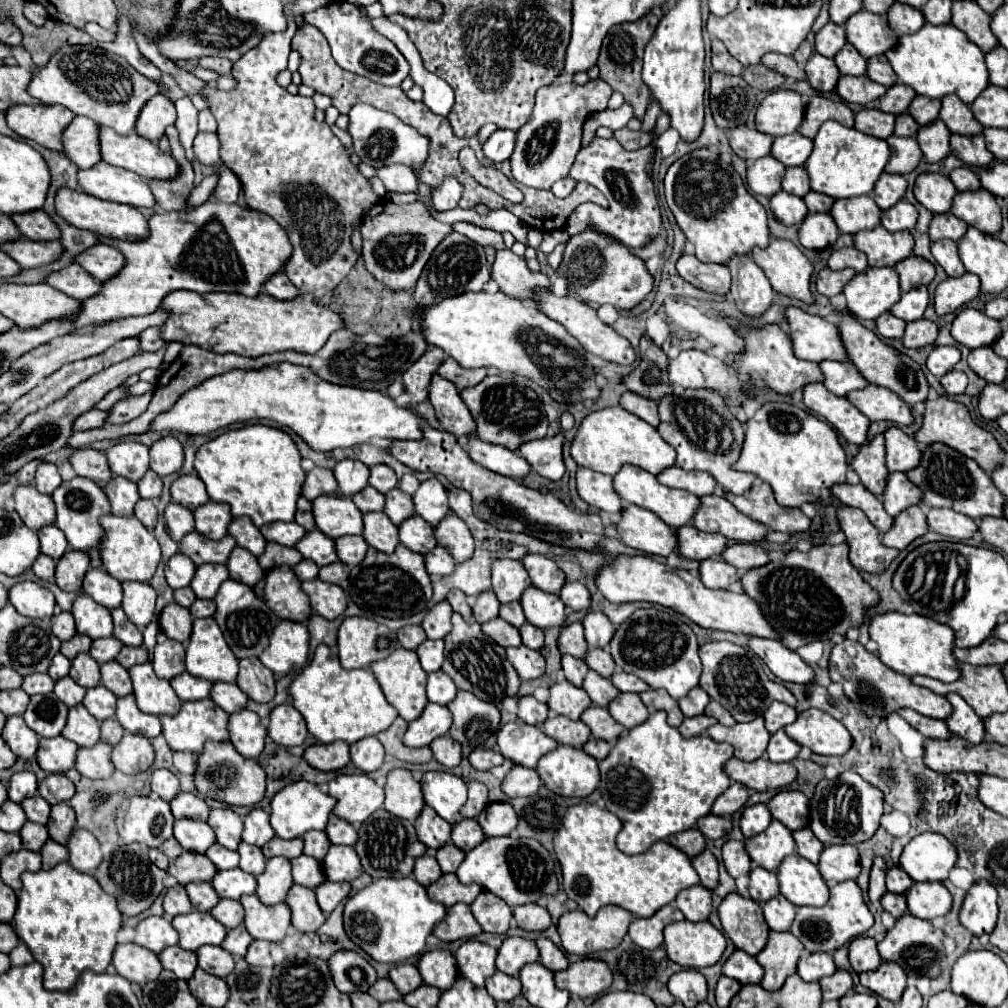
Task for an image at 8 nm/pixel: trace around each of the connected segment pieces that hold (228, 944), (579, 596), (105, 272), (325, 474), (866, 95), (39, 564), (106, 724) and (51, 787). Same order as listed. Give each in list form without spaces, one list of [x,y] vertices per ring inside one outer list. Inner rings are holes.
[[[237,926],[237,928],[233,928],[233,930],[227,932],[227,938],[223,940],[221,948],[225,948],[227,952],[231,952],[233,956],[245,956],[251,942],[253,942],[253,938],[245,930],[245,926]]]
[[[567,582],[561,588],[561,600],[571,610],[589,610],[591,608],[591,592],[581,582]]]
[[[95,244],[87,248],[85,252],[75,256],[75,262],[87,270],[97,280],[109,280],[113,278],[125,264],[125,258],[117,252],[117,248],[107,244]]]
[[[313,468],[307,472],[307,480],[303,484],[303,496],[307,500],[313,500],[321,494],[335,494],[337,492],[337,480],[331,470],[327,468]]]
[[[841,76],[835,90],[845,102],[869,104],[869,102],[881,98],[887,88],[873,82],[869,76]]]
[[[41,554],[31,568],[33,568],[35,576],[41,578],[41,580],[51,580],[51,578],[55,576],[55,560],[51,560],[51,558],[45,556],[45,554]]]
[[[109,718],[109,720],[101,722],[101,740],[103,742],[115,746],[123,738],[123,734],[125,734],[125,730],[115,718]]]
[[[47,774],[47,778],[39,784],[39,794],[51,804],[67,802],[75,794],[73,782],[65,774]]]

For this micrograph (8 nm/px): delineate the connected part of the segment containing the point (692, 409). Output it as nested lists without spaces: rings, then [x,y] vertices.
[[[689,388],[683,392],[673,392],[659,402],[659,434],[665,442],[669,442],[675,452],[675,464],[683,470],[705,470],[709,472],[727,492],[743,494],[753,486],[757,476],[737,472],[731,464],[739,458],[741,442],[743,442],[743,426],[731,414],[725,398],[717,394],[717,390],[705,388]]]

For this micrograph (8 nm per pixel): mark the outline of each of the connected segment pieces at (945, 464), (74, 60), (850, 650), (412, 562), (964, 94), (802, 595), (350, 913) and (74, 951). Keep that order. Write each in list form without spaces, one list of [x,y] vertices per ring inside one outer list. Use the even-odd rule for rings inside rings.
[[[945,444],[927,446],[921,454],[919,466],[905,474],[923,492],[925,506],[951,508],[973,520],[979,520],[983,516],[1003,516],[1005,498],[995,488],[995,484],[989,480],[985,470],[981,470],[981,466],[977,466],[977,462],[973,462],[971,458],[957,454],[957,450],[953,450]]]
[[[93,44],[63,46],[53,54],[49,64],[37,68],[29,82],[29,94],[47,104],[63,104],[73,114],[87,116],[101,126],[113,128],[117,134],[129,134],[135,130],[135,120],[141,106],[159,92],[157,82],[149,82],[143,74],[137,74],[125,58],[111,54]]]
[[[843,640],[839,644],[835,644],[835,648],[831,650],[831,658],[829,658],[829,676],[833,682],[843,686],[843,692],[849,700],[859,700],[865,704],[865,714],[869,716],[877,716],[877,718],[885,718],[887,714],[895,712],[897,708],[911,708],[923,716],[931,716],[931,718],[947,718],[951,714],[951,704],[947,702],[945,696],[933,694],[927,688],[915,686],[909,678],[905,678],[903,674],[897,674],[895,670],[889,670],[873,652],[867,652],[863,648],[863,644],[859,642],[851,642],[851,640]]]
[[[401,544],[393,554],[383,554],[369,548],[365,560],[351,570],[347,592],[349,598],[367,614],[383,618],[409,618],[417,612],[427,610],[433,598],[433,586],[425,570],[423,556]]]
[[[925,22],[919,32],[899,36],[897,46],[885,56],[899,76],[899,82],[911,86],[917,94],[927,98],[943,98],[947,94],[955,94],[965,104],[971,104],[989,86],[985,52],[975,42],[969,42],[967,34],[963,34],[953,24],[933,26]]]
[[[845,542],[837,546],[831,544],[813,546],[809,552],[791,550],[785,554],[783,560],[775,560],[765,566],[753,568],[741,576],[745,594],[761,606],[765,620],[773,626],[773,630],[777,630],[779,640],[789,650],[797,650],[813,640],[829,640],[837,634],[843,636],[849,628],[857,628],[863,622],[865,608],[873,606],[879,600],[879,594],[861,578],[859,570],[849,562],[847,554],[849,554],[849,546]]]
[[[411,876],[407,878],[379,878],[373,880],[367,888],[363,888],[361,892],[357,892],[355,896],[351,896],[345,904],[345,912],[343,912],[343,920],[345,920],[345,932],[347,936],[359,946],[363,948],[373,960],[377,962],[405,962],[407,958],[419,956],[425,950],[425,942],[427,936],[433,934],[433,928],[437,922],[441,922],[441,918],[445,918],[445,906],[429,900],[427,890]]]
[[[61,862],[53,870],[25,872],[21,882],[23,888],[13,918],[15,932],[43,966],[43,986],[47,990],[71,990],[83,970],[105,972],[123,922],[115,898],[105,894],[93,876],[73,870],[69,862]]]

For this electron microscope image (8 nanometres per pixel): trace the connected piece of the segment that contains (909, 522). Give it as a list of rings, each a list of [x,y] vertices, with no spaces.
[[[911,506],[909,510],[903,510],[893,518],[893,526],[883,534],[883,544],[903,550],[909,542],[913,542],[917,536],[923,536],[927,532],[927,520],[921,506]]]

